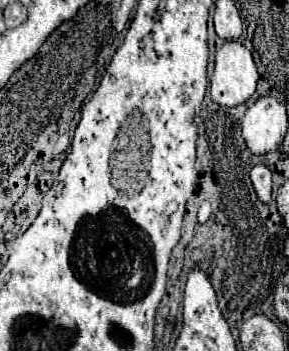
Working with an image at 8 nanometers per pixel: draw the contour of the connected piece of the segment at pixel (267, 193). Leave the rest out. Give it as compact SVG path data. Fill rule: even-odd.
M259 162L251 168L251 182L253 182L253 188L257 192L257 198L263 202L263 204L271 204L271 190L273 190L273 180L271 180L271 170Z

